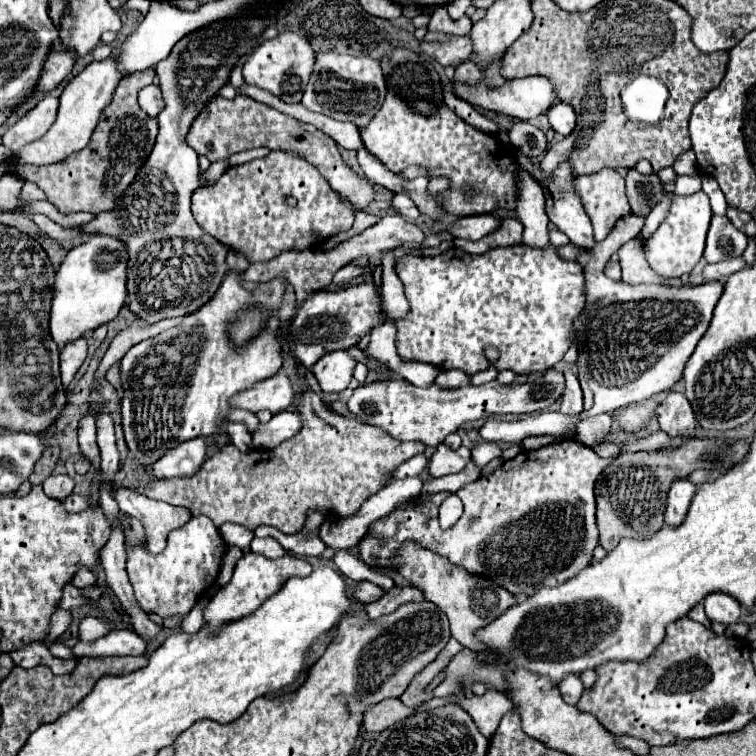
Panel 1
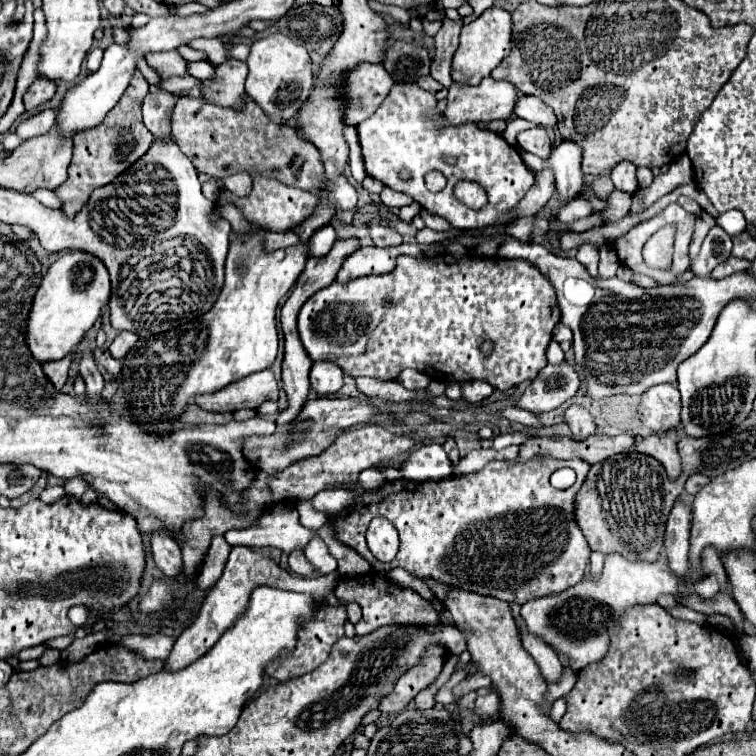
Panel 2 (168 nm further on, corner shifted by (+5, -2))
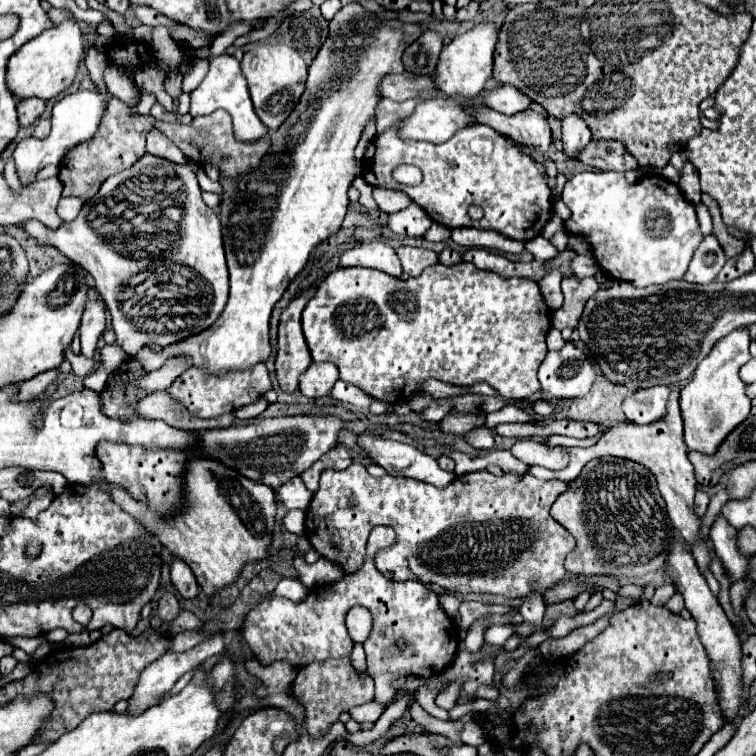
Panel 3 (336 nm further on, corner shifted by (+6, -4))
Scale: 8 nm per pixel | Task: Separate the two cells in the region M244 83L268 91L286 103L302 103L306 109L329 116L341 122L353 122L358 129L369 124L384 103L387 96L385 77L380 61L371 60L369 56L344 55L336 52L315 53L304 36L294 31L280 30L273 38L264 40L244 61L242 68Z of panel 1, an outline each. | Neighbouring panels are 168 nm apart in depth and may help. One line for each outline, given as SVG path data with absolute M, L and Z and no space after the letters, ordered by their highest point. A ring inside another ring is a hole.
M280 30L273 38L264 40L244 61L242 76L244 83L268 91L286 103L301 103L306 85L315 63L315 51L304 36L294 31Z
M336 52L315 53L315 63L301 103L306 109L341 122L353 122L358 129L369 124L387 96L380 61L369 56Z

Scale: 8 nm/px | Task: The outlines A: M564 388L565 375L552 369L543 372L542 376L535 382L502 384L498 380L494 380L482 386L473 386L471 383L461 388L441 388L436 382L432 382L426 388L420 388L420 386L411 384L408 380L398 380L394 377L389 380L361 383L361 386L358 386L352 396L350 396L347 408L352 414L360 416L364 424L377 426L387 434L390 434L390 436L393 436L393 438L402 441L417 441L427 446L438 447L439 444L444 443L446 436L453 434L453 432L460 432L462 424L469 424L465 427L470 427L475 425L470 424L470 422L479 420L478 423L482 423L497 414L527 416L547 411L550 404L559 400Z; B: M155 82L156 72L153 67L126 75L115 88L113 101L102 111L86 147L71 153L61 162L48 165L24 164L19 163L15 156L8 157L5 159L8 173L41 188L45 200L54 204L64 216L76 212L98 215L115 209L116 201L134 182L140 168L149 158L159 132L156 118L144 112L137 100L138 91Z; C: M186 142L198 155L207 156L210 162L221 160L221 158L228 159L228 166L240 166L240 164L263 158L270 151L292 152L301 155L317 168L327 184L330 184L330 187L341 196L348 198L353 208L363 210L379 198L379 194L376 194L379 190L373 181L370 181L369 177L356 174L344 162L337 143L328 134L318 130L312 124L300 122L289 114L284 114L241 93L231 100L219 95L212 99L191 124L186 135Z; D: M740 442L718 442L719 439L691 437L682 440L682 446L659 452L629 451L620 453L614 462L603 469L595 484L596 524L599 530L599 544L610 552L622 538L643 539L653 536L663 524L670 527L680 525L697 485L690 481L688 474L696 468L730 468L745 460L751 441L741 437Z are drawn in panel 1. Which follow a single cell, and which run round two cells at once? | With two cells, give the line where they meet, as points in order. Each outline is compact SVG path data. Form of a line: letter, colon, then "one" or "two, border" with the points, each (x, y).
A: one
B: one
C: two, border (271, 150), (264, 145), (258, 145), (237, 151), (227, 158)
D: two, border (687, 477), (678, 477), (669, 485), (663, 511), (664, 523)

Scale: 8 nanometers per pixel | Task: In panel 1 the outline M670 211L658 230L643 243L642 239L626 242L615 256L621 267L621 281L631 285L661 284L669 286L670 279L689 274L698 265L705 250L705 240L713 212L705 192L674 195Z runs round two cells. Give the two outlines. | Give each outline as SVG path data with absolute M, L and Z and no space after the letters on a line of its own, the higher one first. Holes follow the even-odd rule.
M701 191L690 194L689 196L674 195L669 208L670 211L666 219L659 225L660 227L657 228L658 230L643 243L643 246L647 264L649 264L654 271L658 272L659 275L672 279L680 277L683 274L689 274L689 272L692 272L693 268L698 265L700 259L702 259L705 250L705 240L707 238L713 212L708 195Z
M642 239L626 242L615 256L621 267L621 281L631 285L661 284L669 286L670 278L659 275L647 264Z

